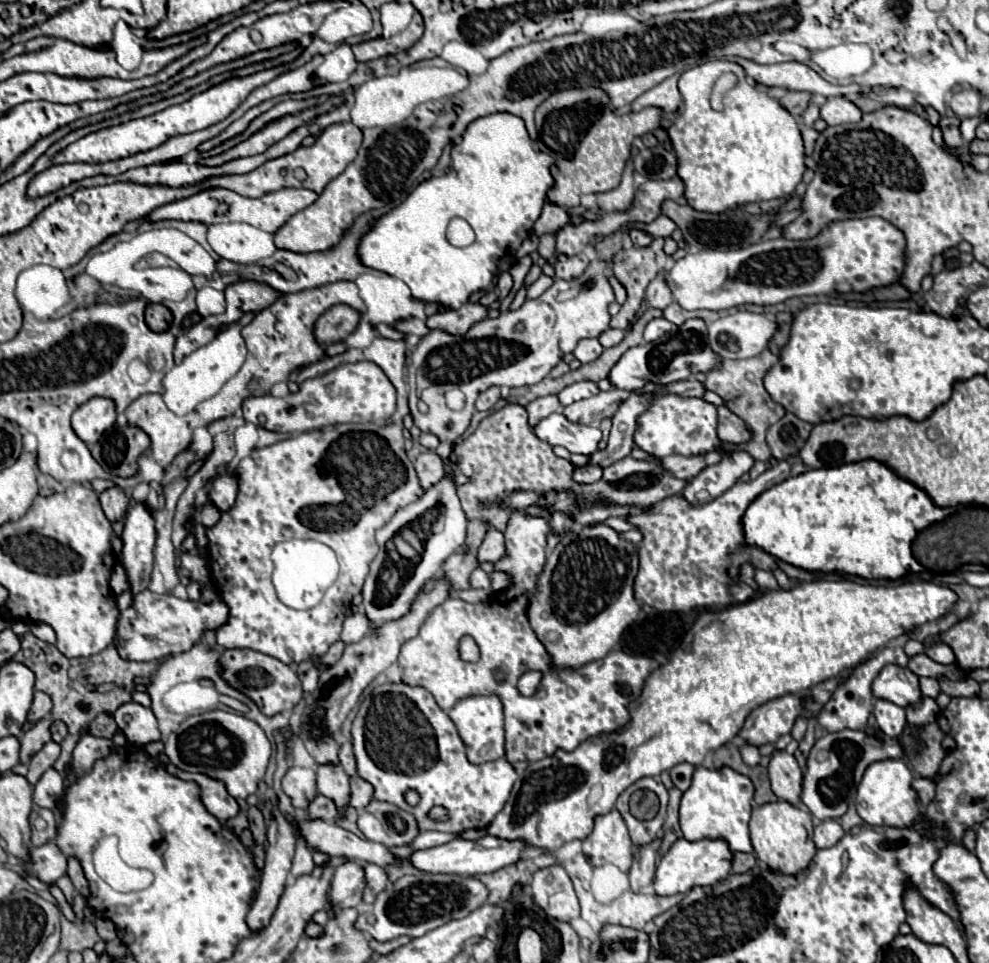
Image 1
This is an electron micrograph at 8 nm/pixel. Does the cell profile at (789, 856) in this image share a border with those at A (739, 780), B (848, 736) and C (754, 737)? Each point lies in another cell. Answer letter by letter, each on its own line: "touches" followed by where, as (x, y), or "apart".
A: touches (749, 830)
B: touches (808, 810)
C: apart

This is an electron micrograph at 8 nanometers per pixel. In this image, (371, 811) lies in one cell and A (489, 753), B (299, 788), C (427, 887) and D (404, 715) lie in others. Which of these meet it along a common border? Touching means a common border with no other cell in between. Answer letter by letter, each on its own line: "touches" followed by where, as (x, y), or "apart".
A: apart
B: apart
C: apart
D: touches (401, 809)

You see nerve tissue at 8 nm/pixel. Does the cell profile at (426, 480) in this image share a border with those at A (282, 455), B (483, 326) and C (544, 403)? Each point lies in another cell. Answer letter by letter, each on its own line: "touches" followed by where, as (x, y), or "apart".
A: touches (418, 476)
B: touches (439, 456)
C: apart

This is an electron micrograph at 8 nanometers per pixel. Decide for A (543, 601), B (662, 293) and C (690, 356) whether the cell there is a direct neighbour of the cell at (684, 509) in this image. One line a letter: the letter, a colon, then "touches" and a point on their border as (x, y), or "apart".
A: touches (635, 576)
B: apart
C: apart

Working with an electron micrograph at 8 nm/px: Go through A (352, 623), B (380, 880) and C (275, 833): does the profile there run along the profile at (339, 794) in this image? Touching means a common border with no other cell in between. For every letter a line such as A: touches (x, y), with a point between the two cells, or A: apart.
A: apart
B: apart
C: apart

